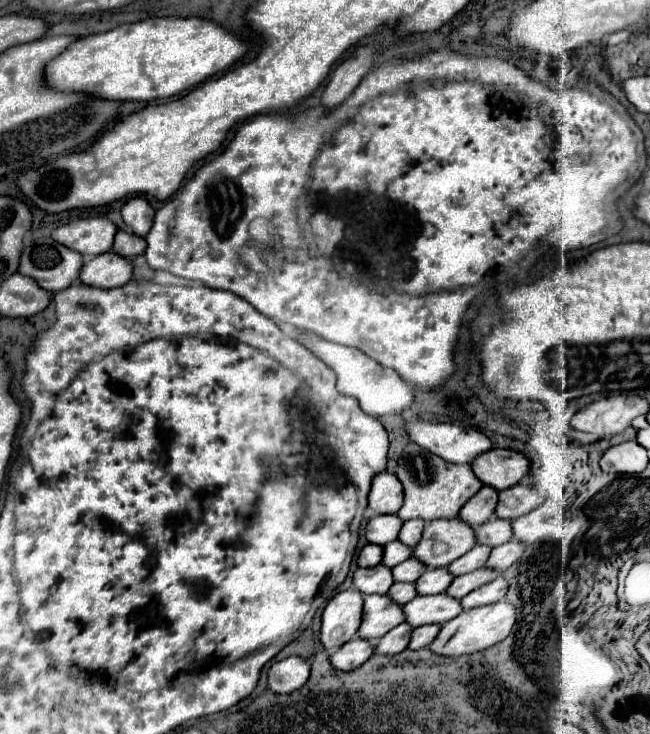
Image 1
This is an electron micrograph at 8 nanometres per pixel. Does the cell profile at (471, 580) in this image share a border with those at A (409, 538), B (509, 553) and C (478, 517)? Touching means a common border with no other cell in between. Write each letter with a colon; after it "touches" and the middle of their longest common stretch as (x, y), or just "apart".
A: apart
B: touches (492, 569)
C: apart

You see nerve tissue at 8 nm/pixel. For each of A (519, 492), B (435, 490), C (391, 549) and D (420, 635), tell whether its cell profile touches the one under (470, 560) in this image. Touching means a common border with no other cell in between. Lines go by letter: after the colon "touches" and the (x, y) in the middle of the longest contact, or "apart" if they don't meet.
A: apart
B: apart
C: apart
D: apart

